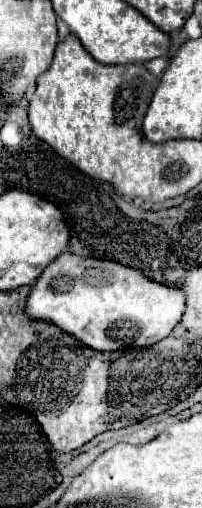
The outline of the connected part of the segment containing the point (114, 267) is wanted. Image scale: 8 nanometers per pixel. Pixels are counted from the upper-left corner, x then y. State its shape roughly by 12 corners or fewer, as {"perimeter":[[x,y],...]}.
{"perimeter":[[62,253],[28,317],[96,351],[150,347],[184,291],[118,261]]}

